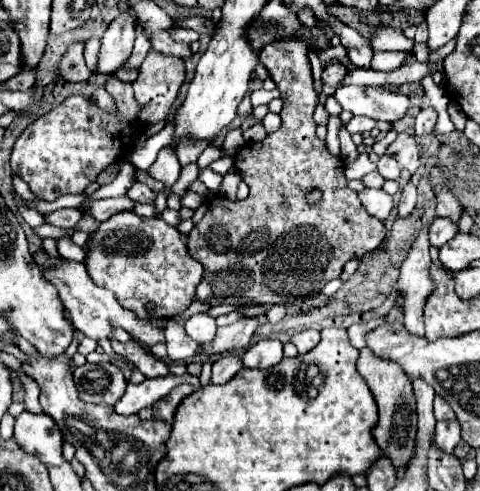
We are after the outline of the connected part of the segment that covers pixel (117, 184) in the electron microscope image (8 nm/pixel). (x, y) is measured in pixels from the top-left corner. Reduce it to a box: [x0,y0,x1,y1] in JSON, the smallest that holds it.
[80,161,136,211]

